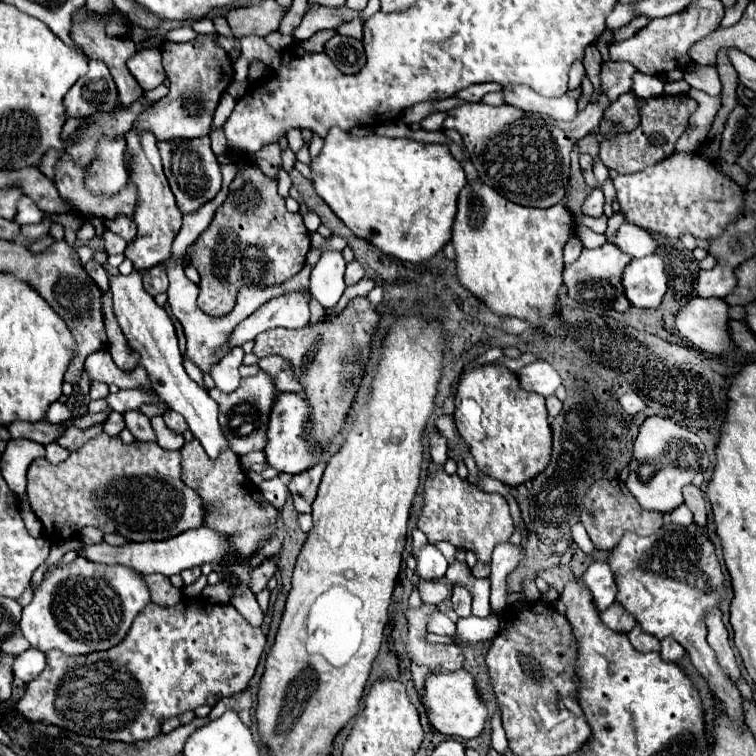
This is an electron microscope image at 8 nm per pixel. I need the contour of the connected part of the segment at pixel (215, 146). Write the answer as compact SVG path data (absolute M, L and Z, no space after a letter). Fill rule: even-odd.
M222 128L210 132L210 138L212 138L212 150L214 150L214 154L216 154L216 156L224 154L228 146L226 146L226 138L224 138L224 134L222 134Z

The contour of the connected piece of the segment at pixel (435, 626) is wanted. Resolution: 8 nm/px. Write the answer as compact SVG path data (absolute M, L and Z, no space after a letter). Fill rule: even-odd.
M434 614L434 618L430 618L430 632L444 636L448 640L460 642L458 634L456 634L456 624L446 614Z

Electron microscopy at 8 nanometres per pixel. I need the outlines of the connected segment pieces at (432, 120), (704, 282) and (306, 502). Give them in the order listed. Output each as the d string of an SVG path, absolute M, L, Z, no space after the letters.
M436 112L428 117L426 117L424 120L422 120L421 128L428 131L438 131L442 129L442 125L444 120L446 119L447 114L446 112Z
M714 266L712 270L702 270L696 278L696 292L702 298L726 298L730 292L734 292L738 284L736 272L730 266Z
M318 462L314 468L292 476L292 480L288 482L288 490L292 492L292 500L294 500L294 508L298 512L310 512L312 510L312 502L316 498L316 490L324 472L324 462Z

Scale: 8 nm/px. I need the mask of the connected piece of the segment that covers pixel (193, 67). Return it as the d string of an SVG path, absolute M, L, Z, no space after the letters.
M202 34L196 40L184 44L166 42L162 46L162 62L170 80L170 92L160 98L154 106L150 106L150 110L144 110L138 120L134 120L132 128L136 132L152 132L158 142L208 136L218 100L234 78L228 54L216 42L214 36Z

